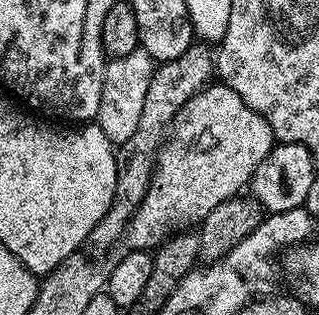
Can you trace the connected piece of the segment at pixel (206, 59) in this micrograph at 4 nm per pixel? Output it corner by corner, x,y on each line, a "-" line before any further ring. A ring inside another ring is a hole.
201,40
194,41
193,45
187,48
187,52
183,52
183,56
175,56
175,60
160,63
154,69
139,124
135,127
131,140
116,147
115,196
111,196
111,208
103,212
103,220
99,220
99,224
95,224
95,228
89,234
90,247
94,246
97,250
109,250
120,238
122,241
126,237
129,221
139,208
149,187
153,170
157,167
157,153
161,150
161,143
165,141
178,112
185,107
189,97
210,85
214,74
214,51

